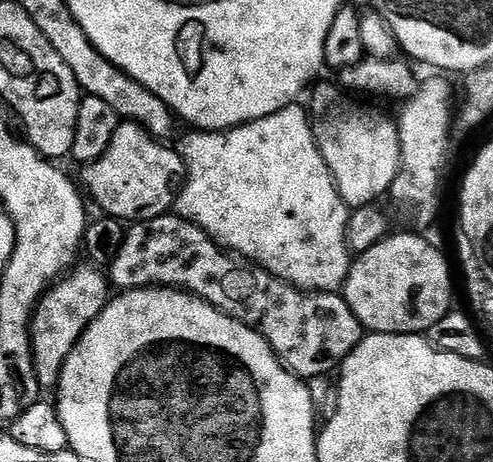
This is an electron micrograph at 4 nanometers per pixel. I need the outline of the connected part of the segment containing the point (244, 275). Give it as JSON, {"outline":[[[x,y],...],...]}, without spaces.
{"outline":[[[177,214],[131,223],[120,246],[120,254],[116,254],[116,258],[108,265],[108,280],[118,290],[161,286],[185,290],[191,296],[207,300],[212,307],[219,308],[227,316],[260,333],[270,344],[274,355],[299,378],[322,376],[333,368],[335,371],[348,358],[348,354],[352,354],[364,335],[362,323],[356,314],[352,314],[348,302],[341,295],[333,292],[303,292],[293,288],[257,264],[220,248],[208,233]]]}

